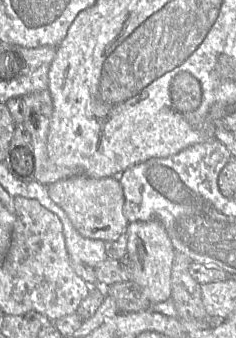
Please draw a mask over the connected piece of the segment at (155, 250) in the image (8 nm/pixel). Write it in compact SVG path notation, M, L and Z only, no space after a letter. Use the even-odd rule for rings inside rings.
M158 220L136 221L128 224L126 234L126 256L132 263L133 281L142 287L151 305L166 301L171 297L171 273L176 251L165 227Z

